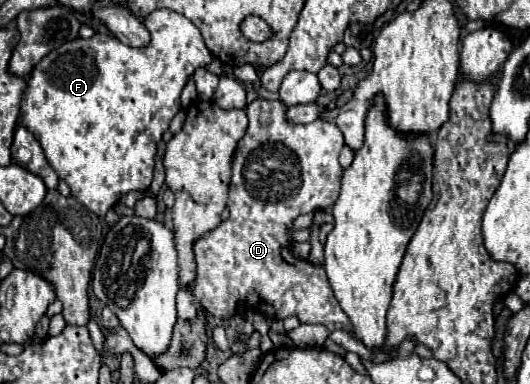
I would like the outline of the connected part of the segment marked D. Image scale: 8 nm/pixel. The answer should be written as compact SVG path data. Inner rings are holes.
M258 98L254 100L252 104L248 104L246 108L246 114L248 114L248 130L244 134L244 138L238 142L238 148L234 152L234 160L232 160L232 182L230 182L230 198L228 198L228 210L230 210L230 218L226 222L222 222L222 226L218 228L218 236L202 236L196 244L194 244L194 262L196 262L196 280L192 284L192 294L196 298L196 302L208 310L212 316L218 316L218 318L230 318L234 316L238 310L242 308L258 308L260 314L264 316L270 316L274 320L284 320L288 316L298 316L300 322L306 322L306 324L324 324L328 330L336 330L336 328L342 328L342 330L352 330L352 324L348 320L348 316L342 312L338 300L334 298L332 294L332 288L328 284L328 278L326 278L326 270L324 266L314 266L310 262L304 262L304 260L298 260L296 264L296 258L292 256L290 252L290 240L288 240L288 228L292 226L292 222L300 216L300 214L306 214L306 212L312 212L312 210L324 210L328 206L332 206L336 200L338 200L338 190L340 190L340 178L342 178L342 168L338 164L338 154L340 150L344 148L344 138L342 138L342 132L338 130L338 126L334 126L334 122L330 120L324 120L324 118L318 118L310 124L294 124L290 120L286 120L286 104L280 102L280 100L264 100L264 98Z

